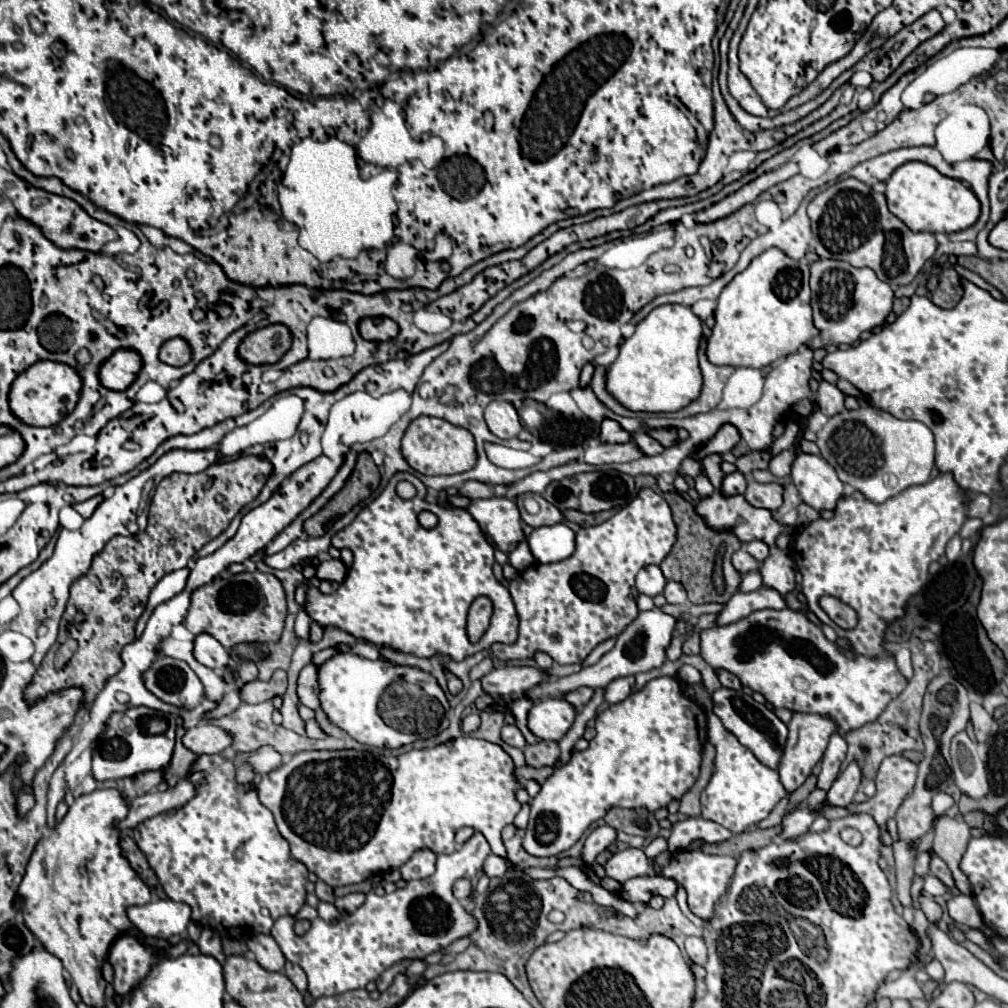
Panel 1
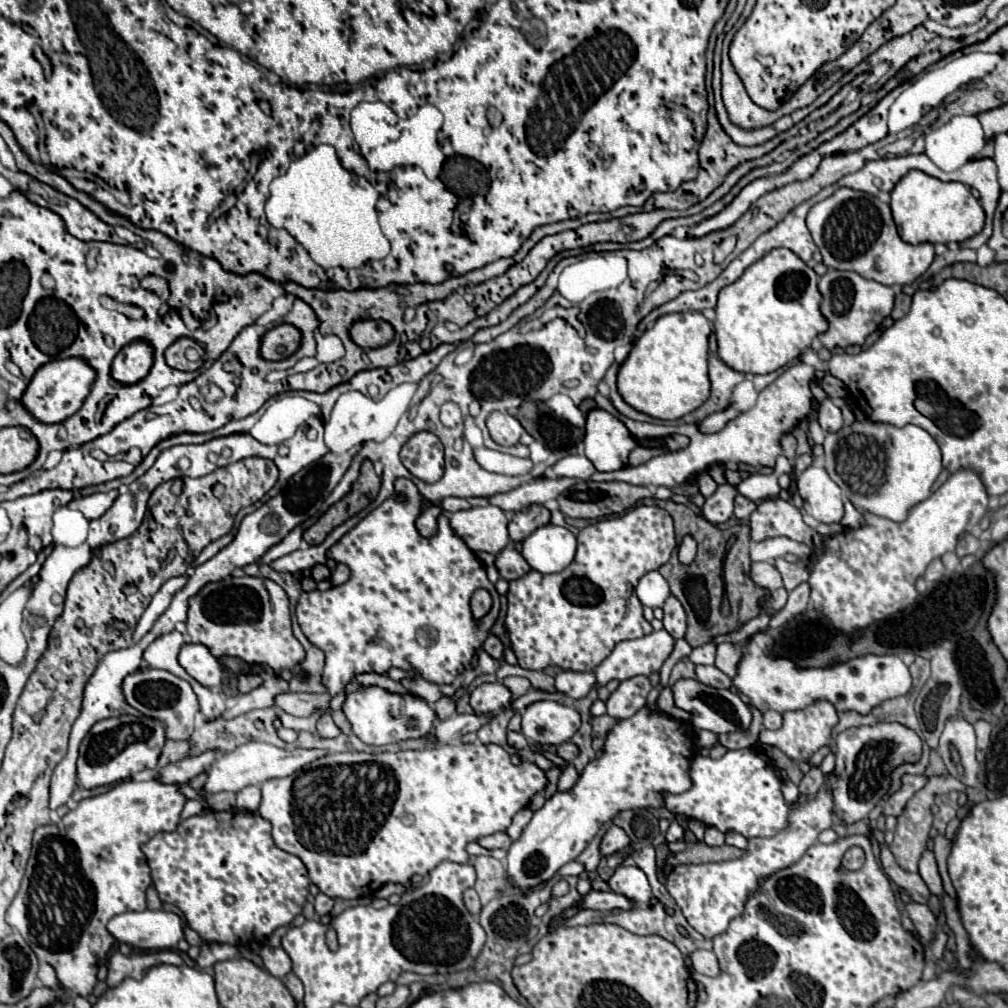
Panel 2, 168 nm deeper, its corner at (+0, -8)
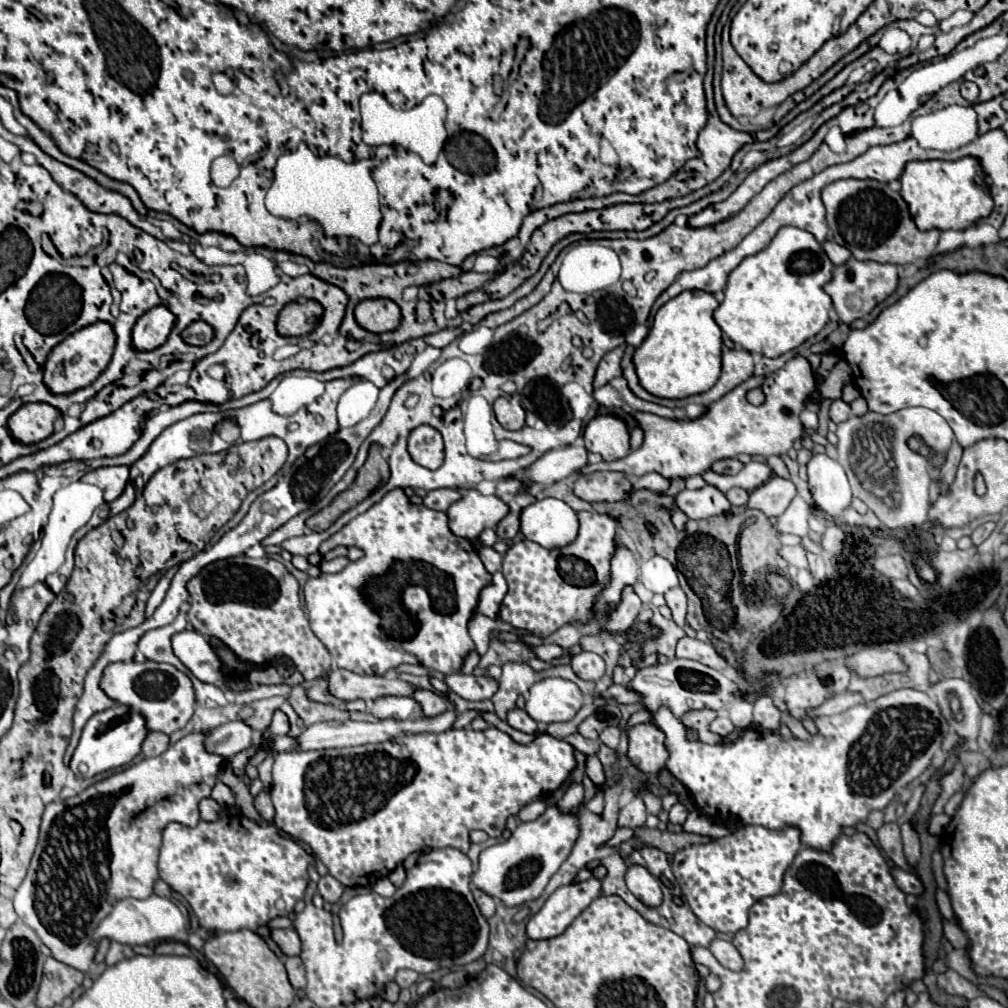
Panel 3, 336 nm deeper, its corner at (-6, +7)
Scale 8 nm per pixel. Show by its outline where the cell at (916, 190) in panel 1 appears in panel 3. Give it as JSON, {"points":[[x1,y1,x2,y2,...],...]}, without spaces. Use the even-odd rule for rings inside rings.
{"points":[[962,157,958,161,910,161,900,177,900,195,910,207,910,213,920,231,956,229,964,231,978,219,992,213,994,201,984,181,986,173,978,159]]}

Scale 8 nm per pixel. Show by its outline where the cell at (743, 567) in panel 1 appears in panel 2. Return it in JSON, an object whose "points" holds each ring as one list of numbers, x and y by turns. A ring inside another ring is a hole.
{"points":[[752,562,750,578,754,580,754,584,758,584,760,588,766,588,766,590,782,588,780,572,770,562]]}

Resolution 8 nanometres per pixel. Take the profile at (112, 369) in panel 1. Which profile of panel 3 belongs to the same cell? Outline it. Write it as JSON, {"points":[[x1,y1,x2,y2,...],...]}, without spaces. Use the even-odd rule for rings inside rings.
{"points":[[166,305,152,307,138,319,134,327,134,333,132,333,134,347,140,351,152,351,160,347,168,339,174,323,176,323,176,317]]}

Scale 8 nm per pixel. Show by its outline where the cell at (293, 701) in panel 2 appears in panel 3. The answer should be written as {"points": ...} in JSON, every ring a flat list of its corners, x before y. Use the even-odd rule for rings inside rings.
{"points":[[334,669,330,675,330,691,334,697,342,701,354,701,364,699,368,703,380,699,380,697,412,697,418,689,412,683,400,681,392,675,376,677,376,675,356,675,346,669]]}

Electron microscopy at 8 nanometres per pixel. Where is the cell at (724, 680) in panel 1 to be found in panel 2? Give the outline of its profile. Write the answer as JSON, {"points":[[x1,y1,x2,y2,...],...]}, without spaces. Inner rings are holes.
{"points":[[696,666,696,678,698,678,698,682,712,686,712,688,730,688,732,686,732,680,716,666]]}

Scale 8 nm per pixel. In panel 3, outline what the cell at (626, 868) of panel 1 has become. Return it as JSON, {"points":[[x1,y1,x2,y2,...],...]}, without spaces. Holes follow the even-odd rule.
{"points":[[630,865,628,873,626,873,626,885,646,907,654,909,662,903,660,883,646,867]]}

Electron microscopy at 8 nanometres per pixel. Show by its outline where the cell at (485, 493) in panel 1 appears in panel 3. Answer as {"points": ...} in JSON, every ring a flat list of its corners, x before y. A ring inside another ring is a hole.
{"points":[[436,489,436,491,430,491,422,499,422,503,424,507,434,509,434,511,446,511,458,499,460,499,460,493,456,489]]}

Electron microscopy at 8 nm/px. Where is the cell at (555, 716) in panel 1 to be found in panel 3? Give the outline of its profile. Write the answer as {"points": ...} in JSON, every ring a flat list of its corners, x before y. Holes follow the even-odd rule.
{"points":[[546,677,530,687,526,713,538,723,570,721,582,707,584,695,576,683,560,677]]}

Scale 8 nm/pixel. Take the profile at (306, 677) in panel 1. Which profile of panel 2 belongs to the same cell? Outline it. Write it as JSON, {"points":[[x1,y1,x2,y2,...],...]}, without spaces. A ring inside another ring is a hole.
{"points":[[398,478,398,480,394,482,394,490,396,490,396,494,400,494,400,492,406,494,406,498,408,498,406,504,396,502,394,496,390,496,390,498,384,500,376,510,372,510,364,520,360,520,350,532,346,532,346,534,328,550,328,554,326,554,326,556,330,556,332,560,342,562,342,564,346,564,346,566,350,568,350,572,352,572,350,580,344,582,342,586,330,588,330,590,326,590,326,592,320,592,320,590,302,592,302,596,300,596,300,600,298,600,298,606,296,606,296,618,298,618,298,624,300,624,302,632,306,634,306,638,308,638,314,646,318,646,320,650,324,650,324,654,326,654,326,666,324,666,324,672,322,672,322,684,324,684,324,688,330,692,330,696,336,696,338,692,342,692,344,686,356,676,356,672,380,672,380,674,384,674,390,666,396,666,396,668,402,668,402,670,414,670,414,672,422,674,424,680,434,682,434,684,450,684,458,674,462,674,466,668,470,668,474,654,482,648,484,640,488,638,488,634,490,634,490,630,492,630,492,626,496,624,498,614,500,614,500,594,496,592,494,584,488,580,486,570,484,570,482,562,476,558,476,554,470,552,470,548,466,548,466,544,462,544,462,540,458,540,458,536,454,536,454,530,450,528,448,516,446,516,446,514,438,516,438,534,436,534,436,536,432,536,432,538,422,538,422,536,418,534,414,522,416,522,416,518,422,514,424,496,422,496,420,490,416,488,416,484,414,484,412,480,408,480,408,478],[478,588,488,590,490,596,492,596,492,600,494,600,494,604,492,604,492,610,488,612,488,616,486,616,484,620,474,622,474,620,470,618,470,606,468,606,468,602,470,602,470,596,472,596]]}

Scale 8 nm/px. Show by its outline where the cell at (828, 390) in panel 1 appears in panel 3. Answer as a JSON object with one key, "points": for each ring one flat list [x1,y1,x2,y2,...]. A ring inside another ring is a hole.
{"points":[[836,399,836,401,832,403,832,407,830,407,830,419,832,419,836,425,842,423,842,421,846,421,850,415,852,415,852,413,850,413,850,405,844,403,842,399]]}

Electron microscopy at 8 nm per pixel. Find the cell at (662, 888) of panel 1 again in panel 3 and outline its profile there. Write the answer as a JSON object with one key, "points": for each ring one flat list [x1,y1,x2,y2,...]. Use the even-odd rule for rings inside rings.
{"points":[[594,877,556,889,542,905,542,909,528,919,526,937,534,941,558,937,598,895,600,881]]}

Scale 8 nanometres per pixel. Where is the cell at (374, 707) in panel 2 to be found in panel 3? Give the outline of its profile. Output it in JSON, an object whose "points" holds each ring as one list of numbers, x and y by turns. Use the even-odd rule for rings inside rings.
{"points":[[382,697,376,699,370,707,370,713,378,719,408,719,408,717,420,717,422,709,412,697]]}

